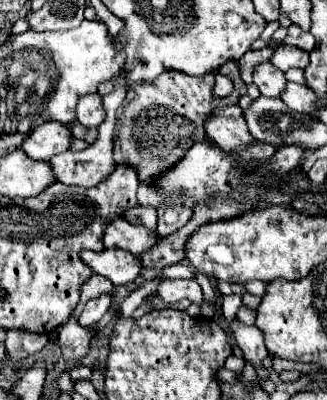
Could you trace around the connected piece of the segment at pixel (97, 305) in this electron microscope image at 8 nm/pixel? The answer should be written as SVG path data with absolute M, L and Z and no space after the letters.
M102 295L102 297L90 301L90 303L84 307L84 311L82 311L80 319L78 319L80 325L86 327L92 335L96 335L96 333L98 333L96 325L98 325L98 321L102 319L102 315L108 311L108 307L110 307L110 295Z

